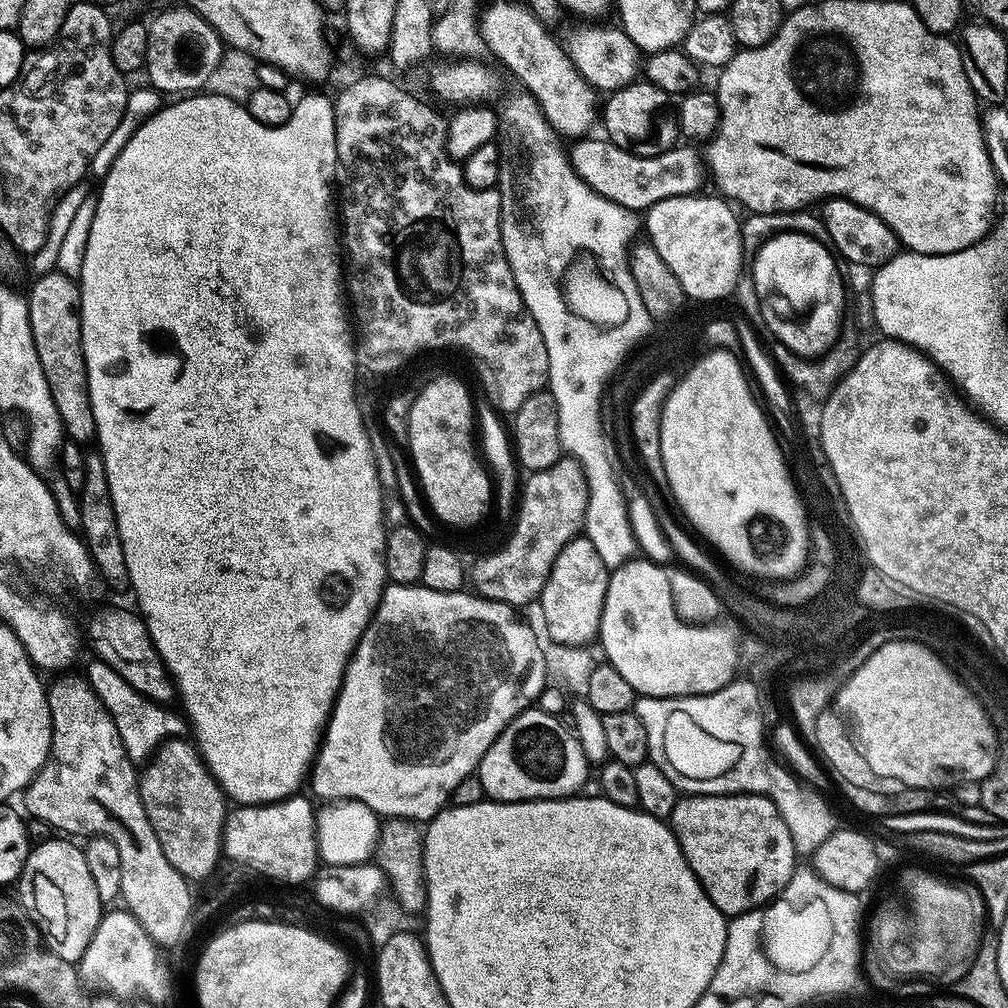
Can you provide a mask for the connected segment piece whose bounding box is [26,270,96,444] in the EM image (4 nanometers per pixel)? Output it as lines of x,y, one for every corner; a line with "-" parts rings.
52,270
45,276
40,276
32,284
32,289
27,289
28,309
30,310
30,334
34,334
34,350
38,350
38,362
42,362
42,374
46,374
46,386
50,386
50,398
54,398
54,406
58,406
58,418
62,418
62,426
64,427
65,437
69,441
77,440
78,443
84,444
95,441
96,439
96,423
94,422
94,410
90,402
90,394
88,393
88,371
86,370
86,358
82,350
82,322
80,321
80,285
75,279
72,279
59,270

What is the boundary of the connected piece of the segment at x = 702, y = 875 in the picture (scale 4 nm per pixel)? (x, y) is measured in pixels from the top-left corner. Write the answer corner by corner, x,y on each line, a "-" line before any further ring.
739,792
736,796
689,796
684,794
677,799
674,806
670,817
670,827
672,833
676,835
676,841
680,843
680,849
690,866
690,870
694,870
694,874
700,885
706,890
710,902
714,902
714,906
718,906
718,910
729,918
741,916
744,912
752,912
756,908
762,908
765,904
772,903
783,893
784,888
790,882
790,878
798,870
798,864
796,864
798,853
792,841
790,830
786,826
786,822
783,821
782,814
774,806
774,802
768,797
755,796
752,792

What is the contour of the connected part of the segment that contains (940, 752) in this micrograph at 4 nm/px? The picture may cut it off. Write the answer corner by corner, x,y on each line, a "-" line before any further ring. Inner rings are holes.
893,638
883,644
862,666
853,671
835,698
852,712
859,736
860,758
866,758
876,772
897,776
909,784
927,785
930,789
952,788
955,784
972,784
987,779
996,767
997,739
983,705
956,677
956,674
935,651
916,638
-
900,684
910,684
910,706
900,706

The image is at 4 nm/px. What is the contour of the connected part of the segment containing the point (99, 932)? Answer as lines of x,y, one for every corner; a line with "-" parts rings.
105,911
100,917
100,925
90,938
90,946
78,962
78,975
85,985
93,984
101,993
115,997
121,1002
134,999
142,1001
145,996
161,1000
174,989
172,976
160,957
161,949
142,930
140,923
132,917
131,912

